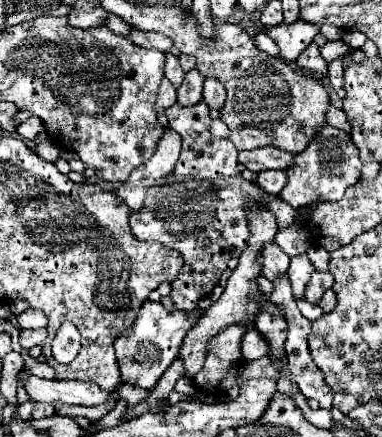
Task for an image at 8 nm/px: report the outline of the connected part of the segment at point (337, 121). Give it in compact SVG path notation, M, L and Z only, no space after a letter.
M329 105L327 113L325 113L325 121L327 121L327 125L333 125L337 129L349 129L349 123L347 123L343 109L337 109L333 105Z

